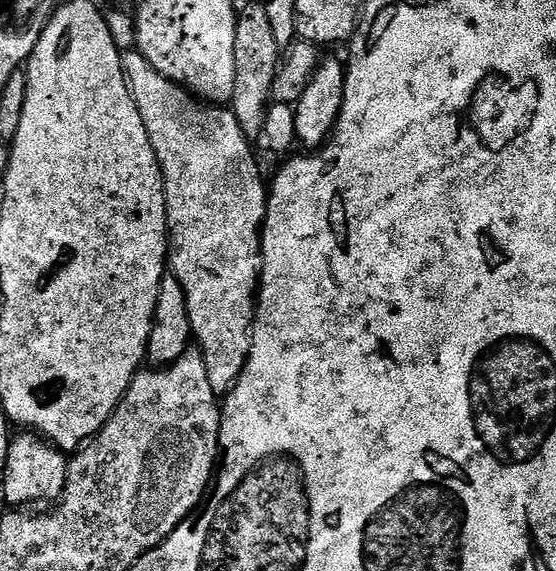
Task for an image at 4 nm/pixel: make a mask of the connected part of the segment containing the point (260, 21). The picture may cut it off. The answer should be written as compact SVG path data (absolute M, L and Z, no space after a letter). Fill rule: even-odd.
M252 2L239 9L234 34L234 94L230 101L232 112L238 118L242 130L249 141L261 139L264 123L268 117L272 87L282 59L282 46L274 39L274 29L270 26L270 17L260 3Z

